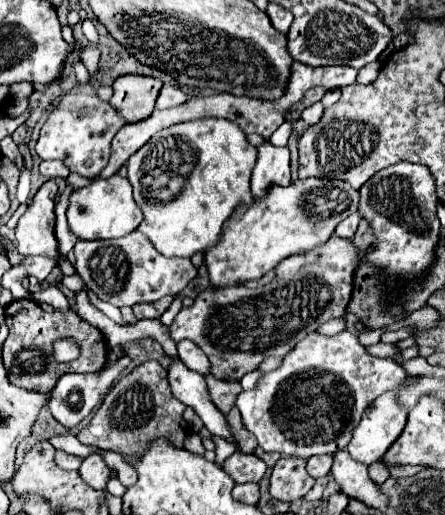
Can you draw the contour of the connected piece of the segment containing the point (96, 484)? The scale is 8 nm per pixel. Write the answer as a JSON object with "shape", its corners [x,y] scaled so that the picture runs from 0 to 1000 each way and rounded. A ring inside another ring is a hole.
{"shape":[[[202,882],[189,889],[184,905],[180,905],[180,920],[193,932],[193,940],[202,940],[216,951],[238,951],[238,940],[247,932],[247,905],[234,897],[234,889],[225,882]]]}

